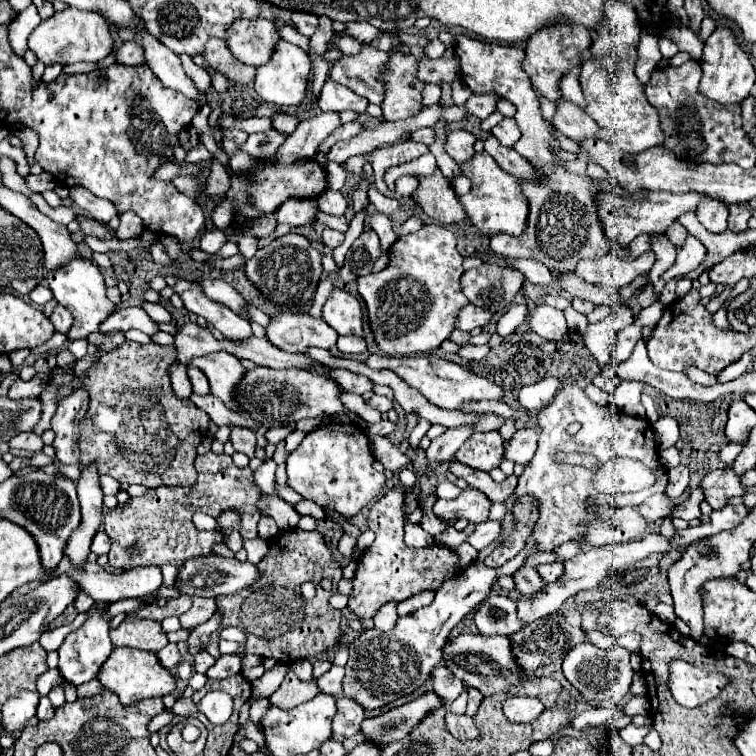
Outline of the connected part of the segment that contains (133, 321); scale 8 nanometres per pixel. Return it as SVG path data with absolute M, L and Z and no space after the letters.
M123 306L117 308L101 326L99 332L115 332L115 330L131 330L137 328L149 336L159 332L159 324L149 318L149 314L139 306Z

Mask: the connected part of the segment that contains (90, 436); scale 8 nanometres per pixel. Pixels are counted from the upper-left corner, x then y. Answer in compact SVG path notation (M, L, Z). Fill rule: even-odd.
M125 342L113 352L105 354L85 378L73 378L71 384L59 388L59 398L71 394L75 386L85 386L91 394L89 412L81 420L81 464L97 462L101 474L109 474L117 478L121 484L143 484L149 488L157 486L193 486L197 482L195 458L197 446L207 434L209 416L197 408L191 400L181 400L173 394L169 384L169 366L177 362L177 348L175 346L161 346L161 344L137 344Z

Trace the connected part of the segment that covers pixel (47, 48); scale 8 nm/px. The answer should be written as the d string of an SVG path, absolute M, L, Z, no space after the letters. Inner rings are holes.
M65 8L63 12L55 12L49 20L43 20L33 34L29 36L29 48L35 52L35 56L43 62L43 64L75 64L75 62L99 62L105 56L109 56L113 52L113 36L111 36L111 26L109 22L93 12L81 12L77 8Z

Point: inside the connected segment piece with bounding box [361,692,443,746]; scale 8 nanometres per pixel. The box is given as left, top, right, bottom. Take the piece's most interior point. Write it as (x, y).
(394, 724)

